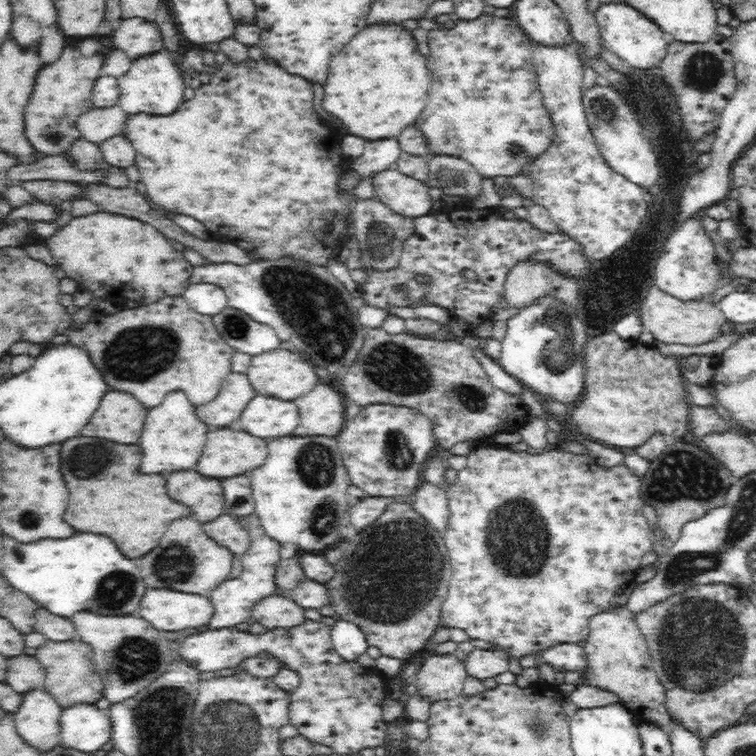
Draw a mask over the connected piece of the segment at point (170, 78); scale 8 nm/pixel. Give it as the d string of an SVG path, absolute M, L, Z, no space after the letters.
M164 49L158 54L138 58L136 62L132 62L132 68L118 78L118 86L120 86L118 107L121 110L128 115L145 113L166 116L166 114L176 112L176 108L184 102L184 98L182 98L184 82L188 82L188 80L182 80L178 68L176 68L180 65L174 64L174 60L168 54L169 52Z

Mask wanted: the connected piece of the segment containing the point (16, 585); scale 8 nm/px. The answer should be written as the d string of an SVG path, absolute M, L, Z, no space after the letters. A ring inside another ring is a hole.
M74 534L66 540L40 540L32 544L16 542L14 538L2 538L2 576L12 589L28 594L41 609L55 616L72 618L78 610L98 612L98 614L136 614L142 594L147 590L140 576L138 566L132 560L126 560L118 548L100 534Z

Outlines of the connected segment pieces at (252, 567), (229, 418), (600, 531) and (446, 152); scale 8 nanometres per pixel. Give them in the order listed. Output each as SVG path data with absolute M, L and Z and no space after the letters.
M255 514L250 516L248 521L247 531L249 532L251 545L248 552L240 556L243 564L242 572L237 578L222 582L207 595L209 602L213 605L212 619L206 624L206 628L210 628L210 630L226 628L226 626L228 628L245 627L246 620L251 617L254 606L262 602L264 598L278 594L274 584L274 576L278 563L281 561L279 555L280 543L273 541L266 535Z
M230 373L223 382L218 396L207 405L194 410L196 417L206 426L226 428L238 422L246 405L255 398L256 392L245 374Z
M476 448L468 454L467 467L458 474L456 482L446 488L451 515L448 528L442 536L444 536L445 546L449 552L452 574L446 598L440 607L441 625L448 629L464 630L468 638L491 642L506 654L518 658L541 652L548 646L564 643L576 645L580 641L587 640L591 618L610 610L620 586L628 586L635 582L638 570L643 567L642 558L652 549L654 532L650 529L642 509L644 508L643 496L640 492L642 478L626 464L610 466L604 470L588 454L578 456L578 454L565 453L559 449L556 452L533 455L524 451L516 453L509 448Z
M482 13L474 19L458 19L454 28L428 30L430 54L424 56L431 84L428 100L414 127L425 139L428 156L456 156L466 160L485 179L501 181L525 171L534 159L548 154L556 140L556 127L544 104L533 65L536 42L514 18Z

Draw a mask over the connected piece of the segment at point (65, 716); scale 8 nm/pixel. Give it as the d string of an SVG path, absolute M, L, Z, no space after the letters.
M76 705L63 709L59 725L59 746L62 748L90 754L111 741L113 725L109 715L95 705Z

